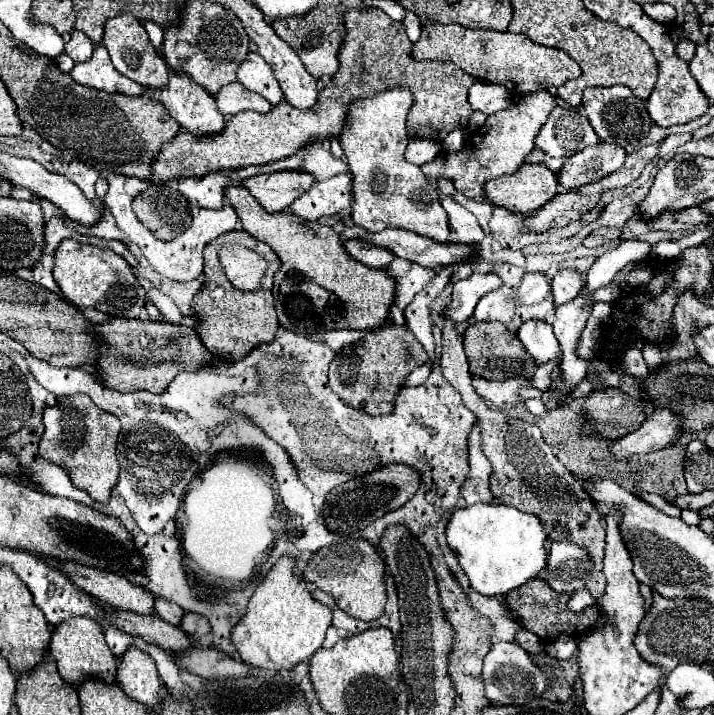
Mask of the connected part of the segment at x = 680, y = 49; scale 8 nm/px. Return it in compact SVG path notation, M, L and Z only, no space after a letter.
M680 40L680 44L676 46L676 54L684 60L684 62L690 62L692 60L692 56L694 56L694 52L696 52L696 44L692 44L692 40Z

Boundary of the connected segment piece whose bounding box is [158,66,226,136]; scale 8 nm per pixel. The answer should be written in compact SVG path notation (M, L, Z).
M168 66L168 86L158 90L158 102L164 104L168 114L190 134L194 136L214 136L220 134L226 128L226 118L218 112L216 100L210 92L206 92L202 86L198 86L194 80L188 80L184 72L176 72L172 66Z

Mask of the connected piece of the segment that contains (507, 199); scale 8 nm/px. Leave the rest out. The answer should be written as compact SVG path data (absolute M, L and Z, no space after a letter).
M524 164L520 172L484 184L484 196L514 214L528 214L556 196L556 174L544 164Z

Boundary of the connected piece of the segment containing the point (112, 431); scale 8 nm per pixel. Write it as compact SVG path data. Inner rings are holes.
M70 396L56 408L44 410L44 434L38 442L38 456L58 464L80 490L86 490L92 500L106 504L112 488L118 484L118 460L116 440L120 434L120 420L116 416L96 408L88 396Z

